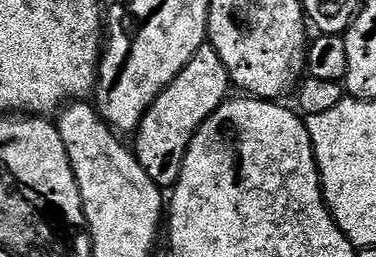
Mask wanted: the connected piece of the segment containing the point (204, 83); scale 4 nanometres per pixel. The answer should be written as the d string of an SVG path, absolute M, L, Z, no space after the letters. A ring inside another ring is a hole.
M207 43L196 51L188 67L184 67L184 71L180 71L180 75L176 75L176 79L172 79L164 91L160 91L132 137L134 158L159 189L173 190L180 179L184 155L196 131L227 101L231 89L230 76L220 55L216 55L214 48Z

